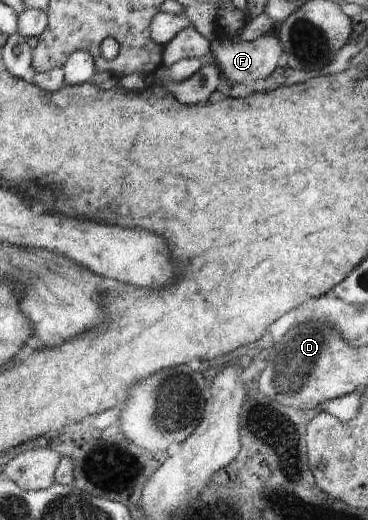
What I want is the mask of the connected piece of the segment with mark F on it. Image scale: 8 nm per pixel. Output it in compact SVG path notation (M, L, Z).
M272 32L268 35L259 36L253 41L240 41L236 38L217 43L217 39L214 39L209 42L209 52L213 55L222 78L228 84L233 85L250 84L258 78L266 78L266 76L272 74L278 64L282 50L276 33Z

